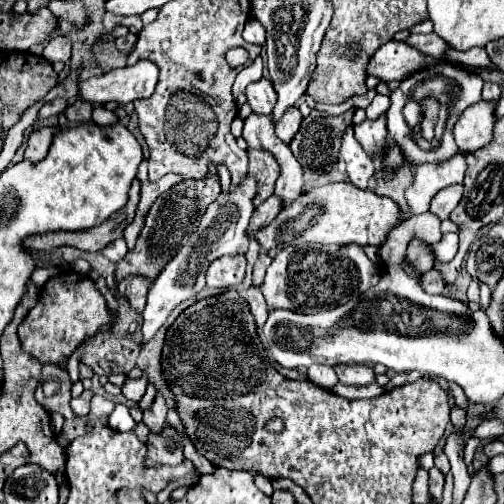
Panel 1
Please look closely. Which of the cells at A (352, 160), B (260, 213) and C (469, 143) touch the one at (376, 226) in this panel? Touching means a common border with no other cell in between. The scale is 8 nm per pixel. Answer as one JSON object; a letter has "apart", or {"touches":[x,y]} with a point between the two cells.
{"A":{"touches":[357,186]},"B":{"touches":[269,223]},"C":"apart"}

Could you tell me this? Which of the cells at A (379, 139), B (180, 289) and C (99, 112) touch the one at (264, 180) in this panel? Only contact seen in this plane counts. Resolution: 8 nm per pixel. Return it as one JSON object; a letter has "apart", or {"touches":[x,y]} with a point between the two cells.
{"A":"apart","B":{"touches":[255,188]},"C":"apart"}

